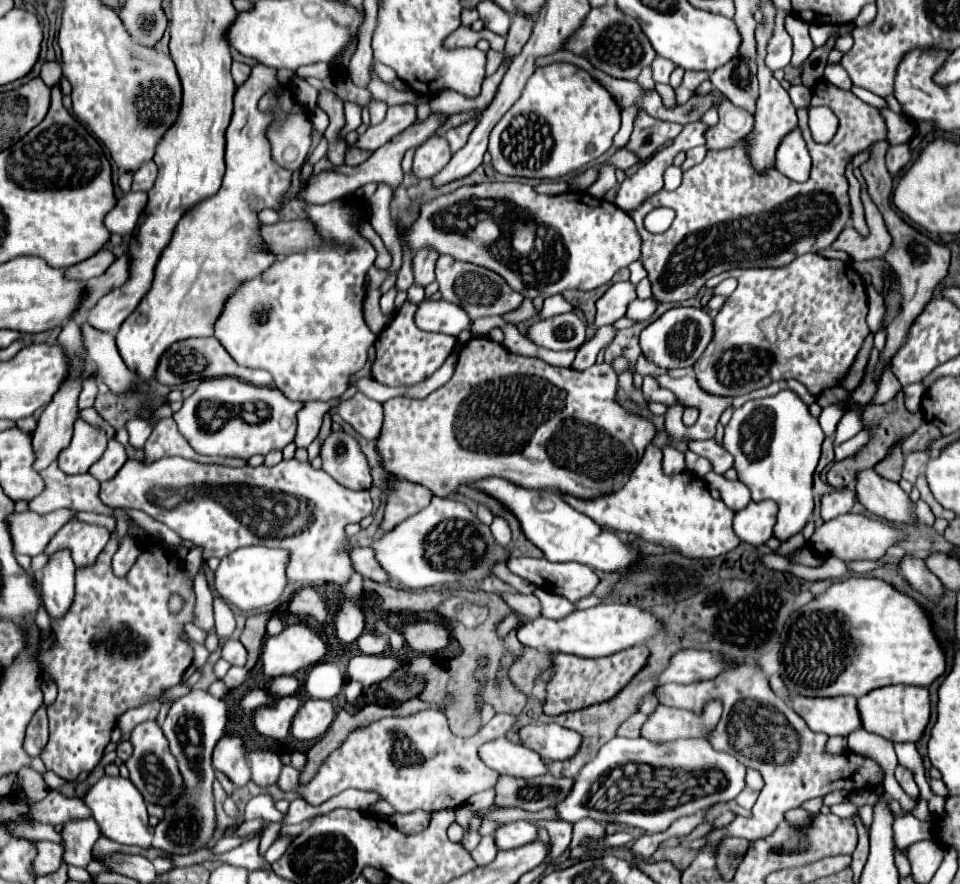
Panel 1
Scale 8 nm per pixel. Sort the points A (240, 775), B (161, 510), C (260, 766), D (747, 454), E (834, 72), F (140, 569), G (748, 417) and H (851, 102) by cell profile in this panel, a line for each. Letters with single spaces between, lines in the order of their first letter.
A
B
C
D G
E
F
H

